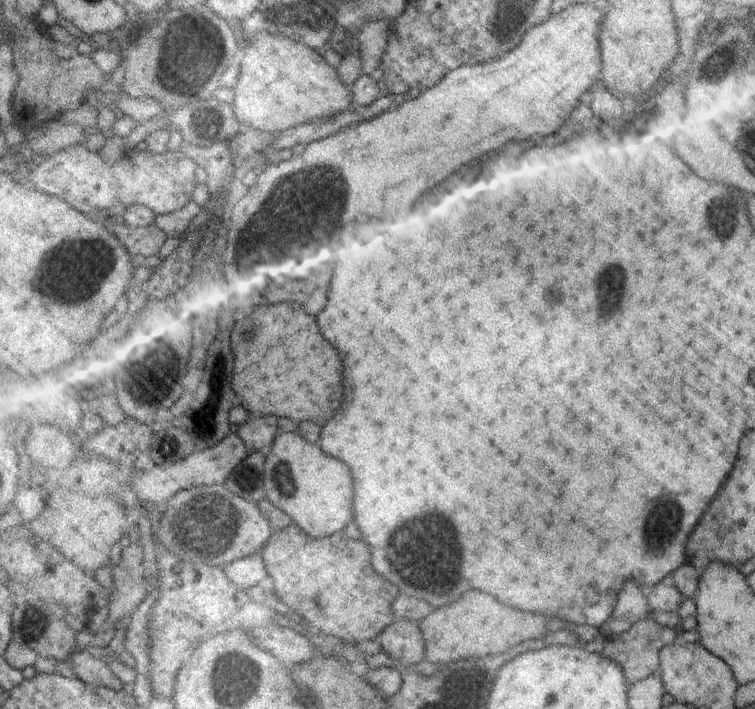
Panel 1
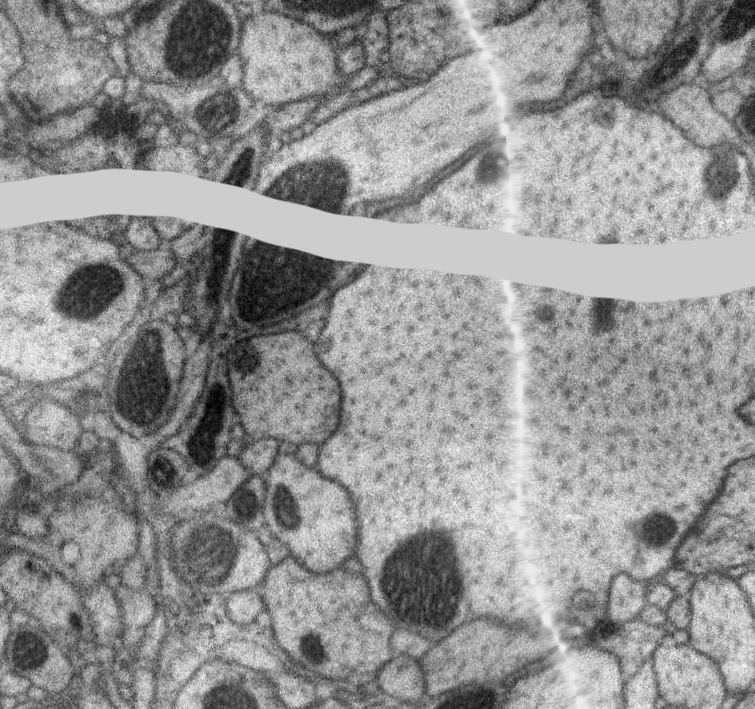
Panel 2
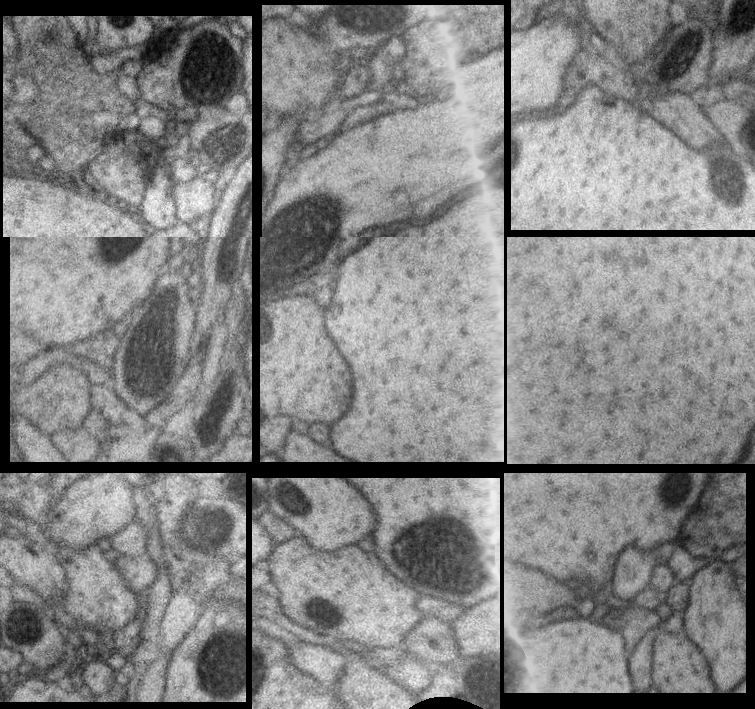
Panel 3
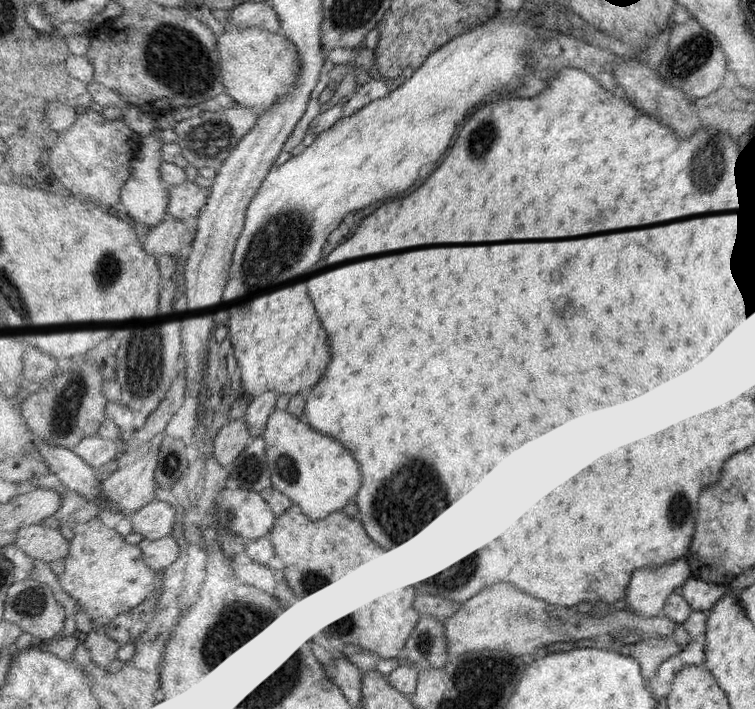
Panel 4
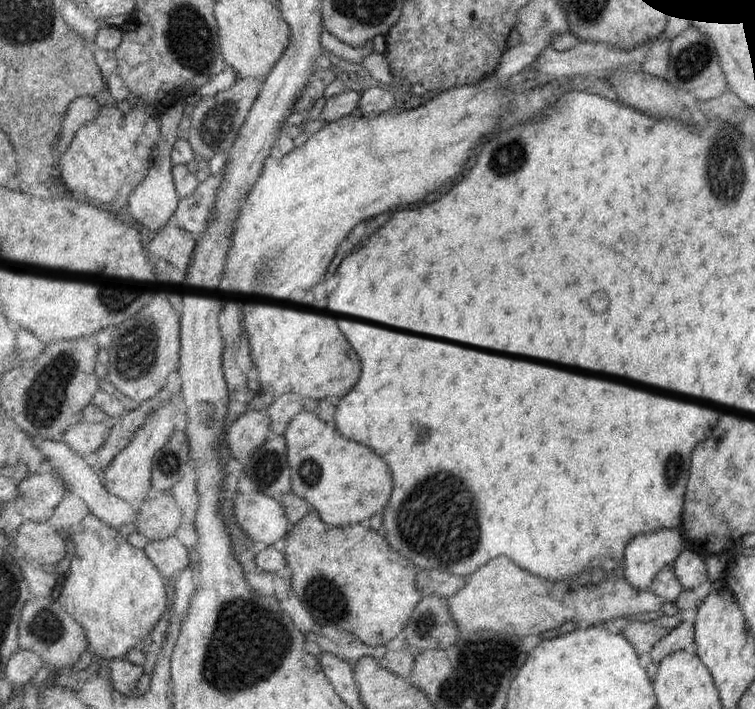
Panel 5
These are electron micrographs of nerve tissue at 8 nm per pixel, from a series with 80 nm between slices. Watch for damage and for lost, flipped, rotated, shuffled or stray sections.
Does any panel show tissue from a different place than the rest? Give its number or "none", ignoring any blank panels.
none

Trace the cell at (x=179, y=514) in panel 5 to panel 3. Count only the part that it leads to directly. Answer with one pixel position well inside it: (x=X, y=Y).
(x=132, y=542)

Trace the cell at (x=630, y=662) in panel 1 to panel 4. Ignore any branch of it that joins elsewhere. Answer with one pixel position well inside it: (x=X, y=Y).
(x=651, y=653)

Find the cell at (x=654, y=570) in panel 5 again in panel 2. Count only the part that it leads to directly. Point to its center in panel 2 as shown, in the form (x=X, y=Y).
(x=628, y=599)

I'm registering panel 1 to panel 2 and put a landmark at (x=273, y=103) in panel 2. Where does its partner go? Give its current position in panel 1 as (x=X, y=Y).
(x=264, y=116)

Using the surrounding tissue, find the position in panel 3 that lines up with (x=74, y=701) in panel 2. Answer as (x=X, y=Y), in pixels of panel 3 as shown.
(x=65, y=673)

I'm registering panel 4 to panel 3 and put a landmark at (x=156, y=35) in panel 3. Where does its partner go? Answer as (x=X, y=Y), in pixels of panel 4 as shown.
(x=109, y=17)

